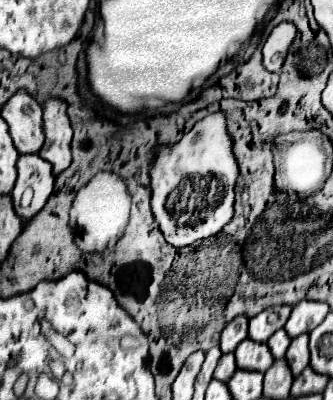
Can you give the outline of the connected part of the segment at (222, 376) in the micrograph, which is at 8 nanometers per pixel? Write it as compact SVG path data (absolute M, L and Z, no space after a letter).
M224 354L214 370L214 378L220 380L220 382L228 382L232 378L232 374L236 372L236 362L234 362L234 356L232 354Z

